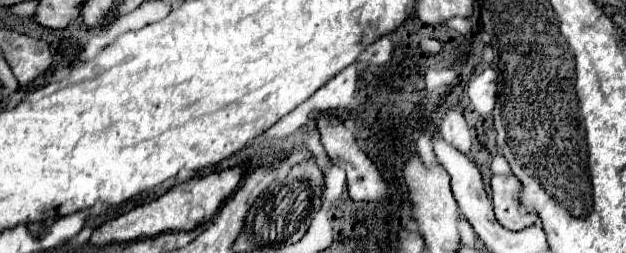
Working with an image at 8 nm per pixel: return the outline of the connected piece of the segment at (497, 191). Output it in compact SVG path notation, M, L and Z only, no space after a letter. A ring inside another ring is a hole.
M495 175L491 179L491 189L493 189L495 217L505 229L521 231L539 219L537 213L527 213L521 207L519 193L523 185L515 175Z

